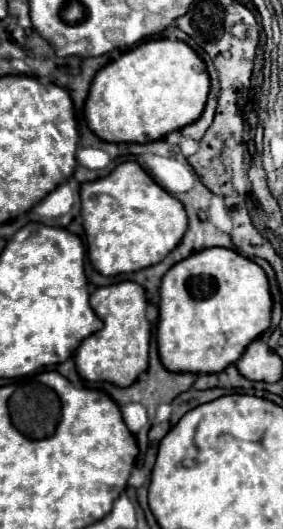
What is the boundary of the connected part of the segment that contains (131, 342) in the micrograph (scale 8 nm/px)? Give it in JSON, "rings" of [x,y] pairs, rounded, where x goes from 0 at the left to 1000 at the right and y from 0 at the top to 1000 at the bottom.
{"rings":[[[428,531],[378,543],[343,543],[322,554],[322,580],[364,607],[364,622],[336,633],[314,633],[279,652],[265,667],[272,705],[307,720],[385,720],[420,732],[456,732],[491,713],[491,705],[519,698],[534,614],[512,599],[512,550],[477,531]]]}

